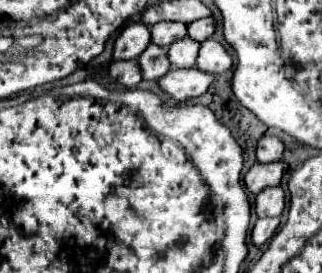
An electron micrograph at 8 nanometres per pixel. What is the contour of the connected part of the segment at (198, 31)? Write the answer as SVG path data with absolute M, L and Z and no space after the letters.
M205 17L205 19L197 19L191 25L187 25L187 35L195 41L205 41L215 33L215 19L213 17Z

